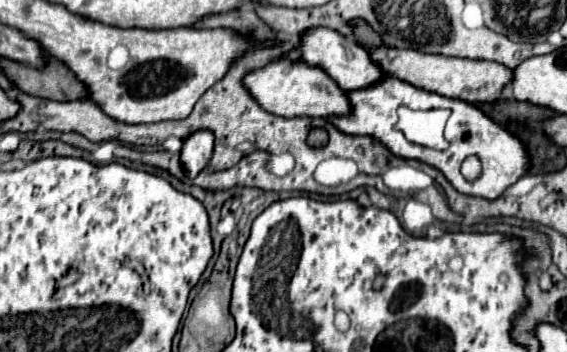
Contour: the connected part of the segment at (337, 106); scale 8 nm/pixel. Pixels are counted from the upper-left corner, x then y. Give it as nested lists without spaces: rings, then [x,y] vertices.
[[[287,57],[271,61],[261,69],[247,71],[243,75],[245,89],[253,99],[261,105],[261,109],[281,115],[281,117],[331,117],[331,115],[347,115],[351,111],[345,91],[337,87],[325,71],[319,67],[309,67],[305,63],[293,63]]]

